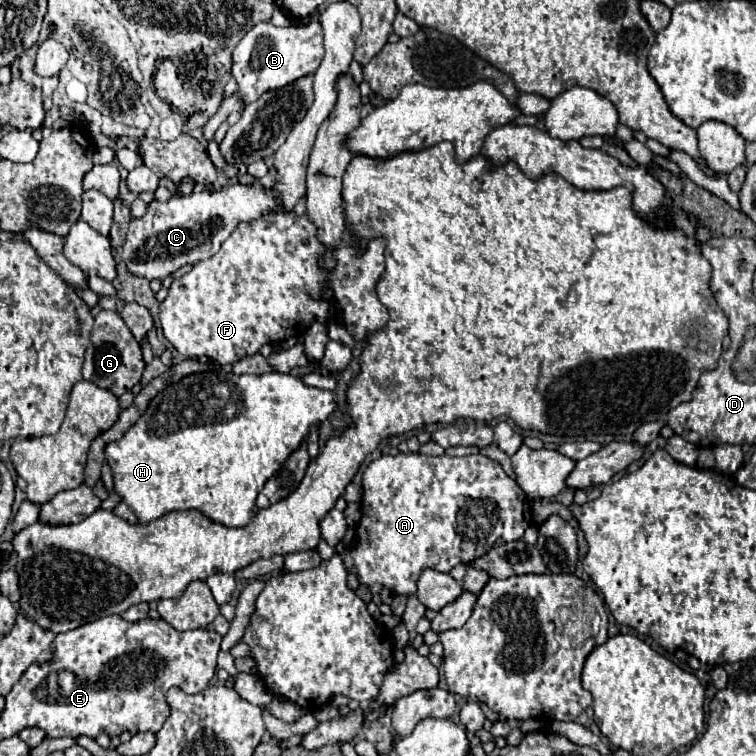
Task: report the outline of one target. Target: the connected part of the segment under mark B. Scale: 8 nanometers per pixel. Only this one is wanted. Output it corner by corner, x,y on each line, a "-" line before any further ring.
312,20
304,26
286,26
278,28
270,22
256,24
234,48
232,52
232,76
238,84
238,90
232,94
244,106
256,102
264,92
284,88
286,84
314,74
324,56
322,26
318,20

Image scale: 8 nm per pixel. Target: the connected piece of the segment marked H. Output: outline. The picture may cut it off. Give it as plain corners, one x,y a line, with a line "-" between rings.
206,370
206,372
200,372
200,374
190,374
190,376
182,378
180,382
166,386
150,402
148,410
140,416
140,420
118,442
112,442
112,444
106,446
106,460
108,460
108,464
112,466
112,472
114,472
114,490
120,494
122,502
126,502
134,510
140,524
152,522
152,520
156,520
156,518
172,512
172,510
196,508
202,514
206,514
208,518
212,518
214,522
220,522
224,526
232,526
232,528
246,526
254,518
254,502
256,502
258,492
266,484
266,480
272,478
280,470
280,466
286,462
286,458
294,450
300,448
300,444
310,436
310,428
318,428
318,424
328,420
334,410
336,410
336,402
334,402
332,392
320,390
320,388
310,388
300,378
290,376
290,374
270,372
270,374
260,374
260,376
252,376
252,374
236,376
230,370

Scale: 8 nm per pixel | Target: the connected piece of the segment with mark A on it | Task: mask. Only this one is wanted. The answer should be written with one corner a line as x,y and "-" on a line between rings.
400,452
398,456
382,456
372,460
362,476
362,520
356,528
356,544
344,548
340,558
358,582
368,586
374,594
384,588
408,598
416,594
416,582
428,568
450,572
456,564
472,564
476,558
490,552
490,548
520,540
524,530
532,524
528,500
522,488
506,476
496,460
482,454
474,456
428,456
422,452

